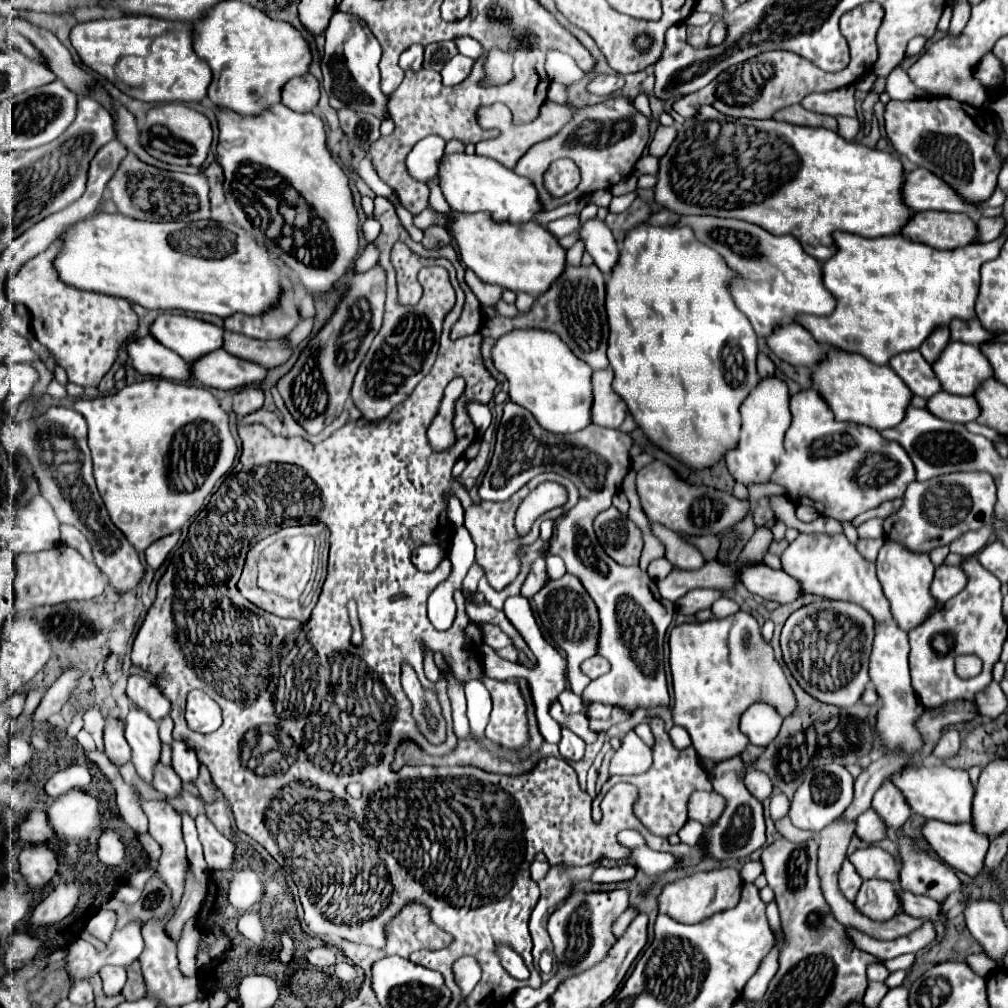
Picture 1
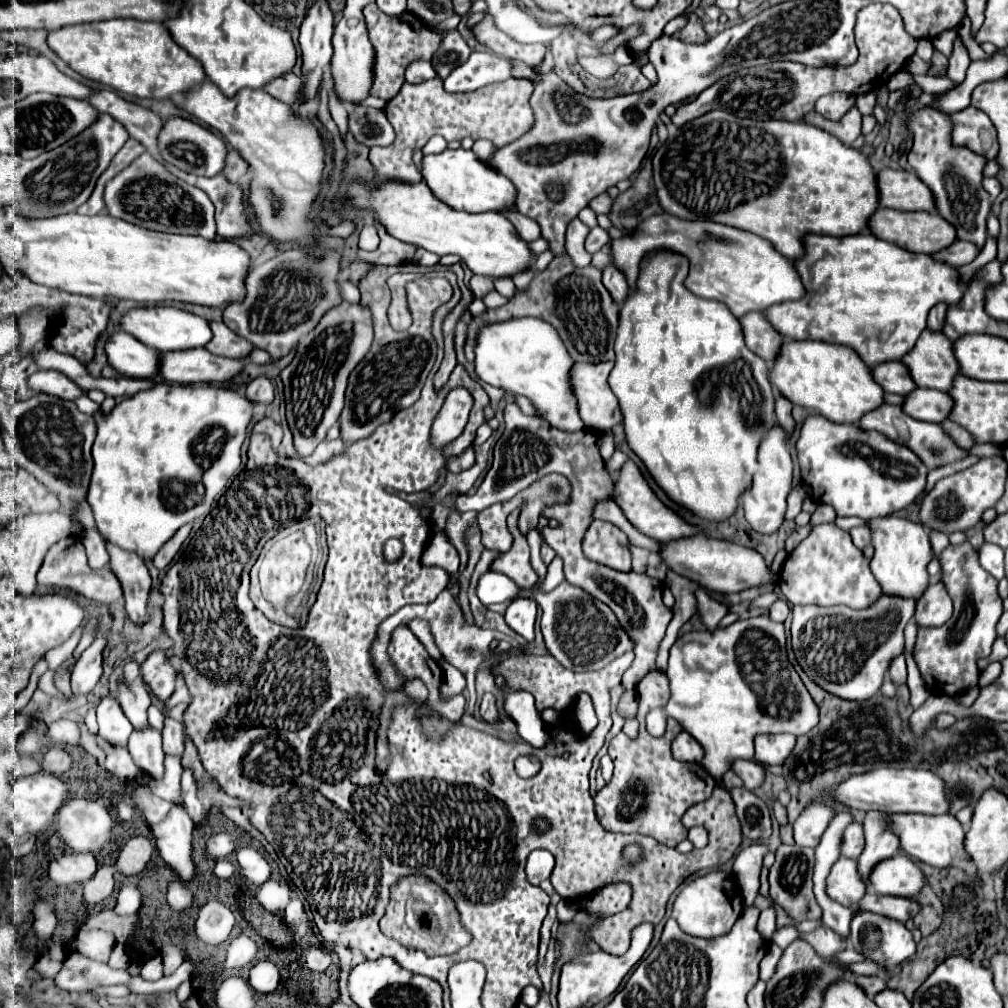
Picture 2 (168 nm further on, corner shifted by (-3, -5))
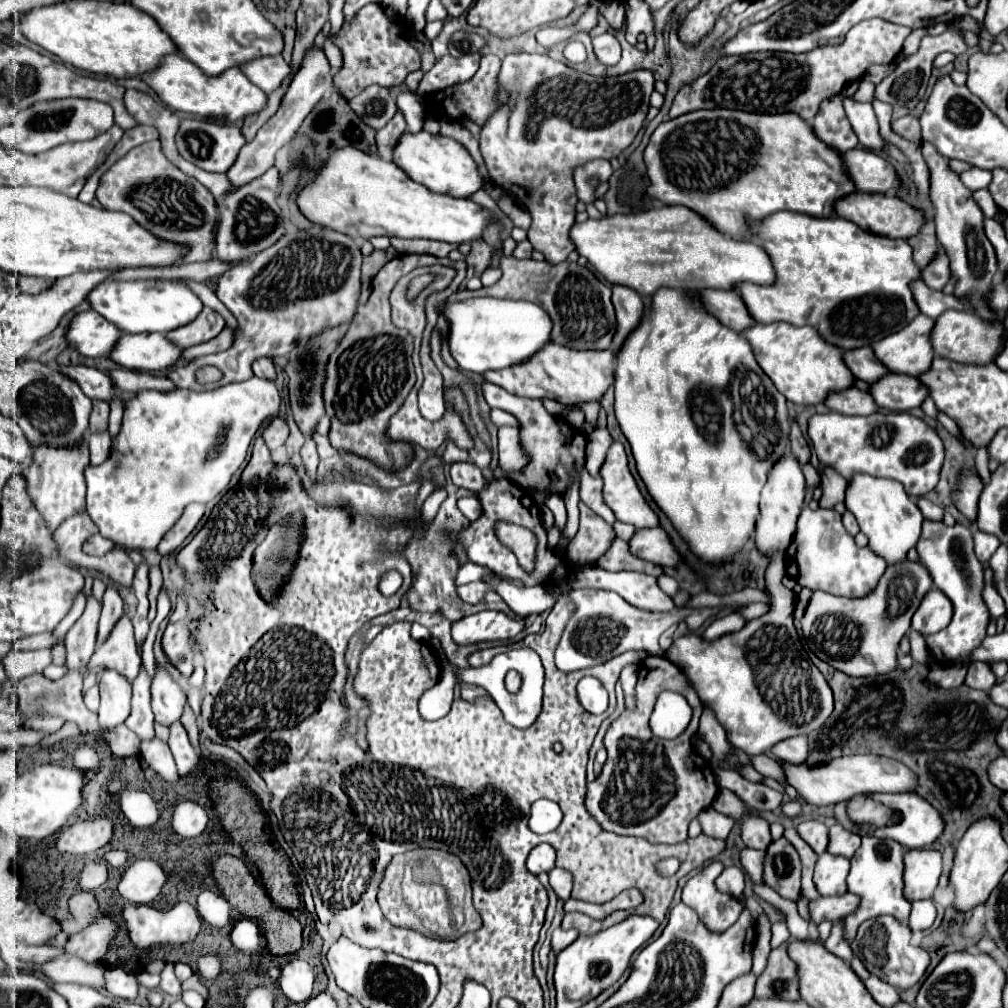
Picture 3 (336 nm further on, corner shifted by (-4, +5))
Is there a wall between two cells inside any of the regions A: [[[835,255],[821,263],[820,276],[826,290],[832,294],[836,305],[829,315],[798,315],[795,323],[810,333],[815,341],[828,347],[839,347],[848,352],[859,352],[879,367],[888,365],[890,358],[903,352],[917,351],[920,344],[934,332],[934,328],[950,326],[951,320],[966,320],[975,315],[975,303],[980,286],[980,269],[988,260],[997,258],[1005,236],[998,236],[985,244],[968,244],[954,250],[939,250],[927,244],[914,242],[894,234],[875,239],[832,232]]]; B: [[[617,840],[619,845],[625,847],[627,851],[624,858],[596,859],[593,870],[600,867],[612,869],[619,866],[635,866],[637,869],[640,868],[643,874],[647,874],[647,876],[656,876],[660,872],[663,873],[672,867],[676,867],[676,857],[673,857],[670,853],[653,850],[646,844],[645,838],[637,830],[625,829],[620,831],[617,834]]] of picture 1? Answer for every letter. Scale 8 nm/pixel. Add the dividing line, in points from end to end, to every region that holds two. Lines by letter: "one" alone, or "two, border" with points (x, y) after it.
A: one
B: one

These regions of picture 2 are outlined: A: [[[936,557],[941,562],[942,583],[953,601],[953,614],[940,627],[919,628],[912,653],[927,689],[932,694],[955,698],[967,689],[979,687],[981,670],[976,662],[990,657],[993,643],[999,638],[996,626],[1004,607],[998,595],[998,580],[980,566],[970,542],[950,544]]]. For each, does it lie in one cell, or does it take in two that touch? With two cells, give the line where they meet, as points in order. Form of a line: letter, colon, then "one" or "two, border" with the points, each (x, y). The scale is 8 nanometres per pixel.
A: one

